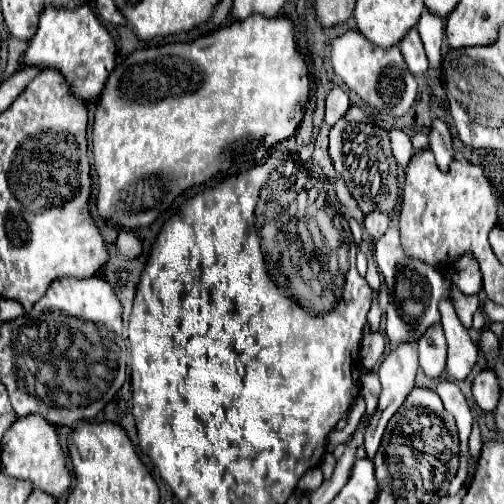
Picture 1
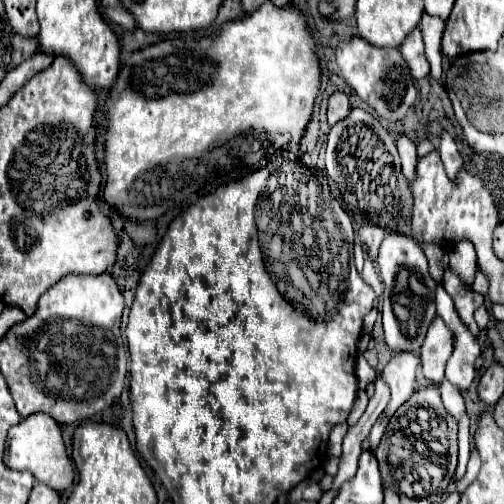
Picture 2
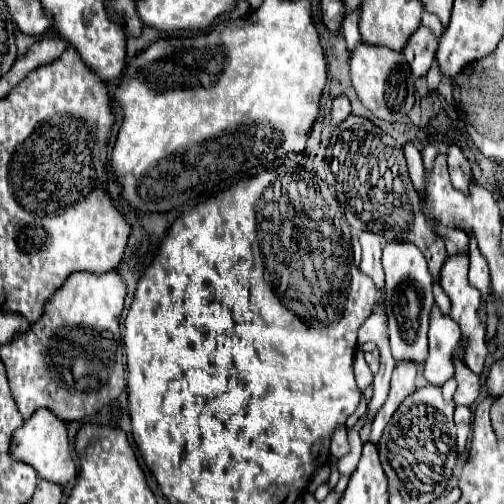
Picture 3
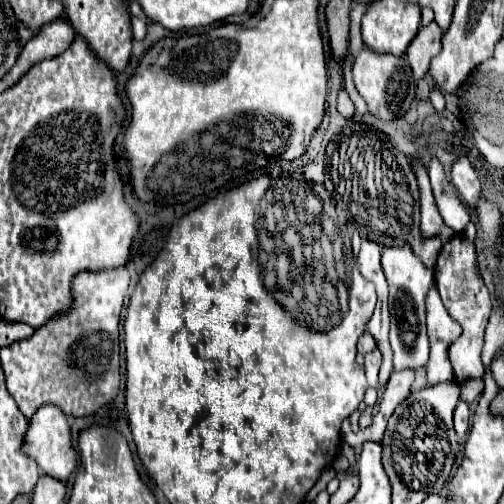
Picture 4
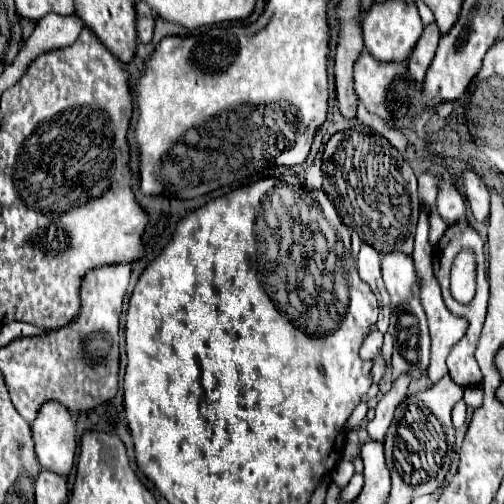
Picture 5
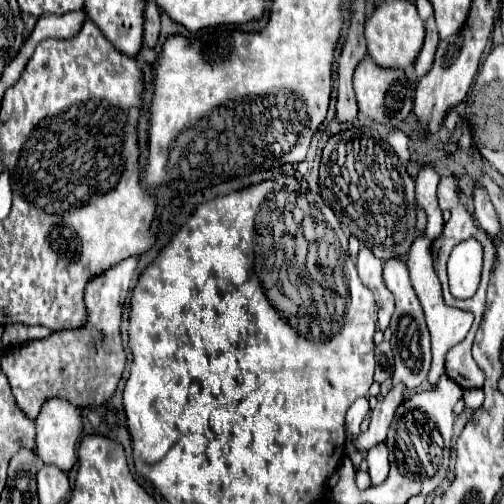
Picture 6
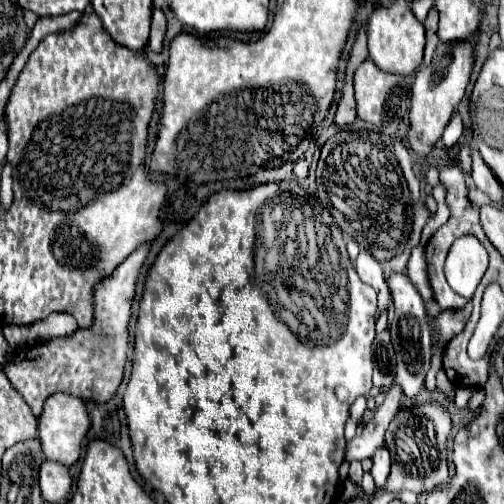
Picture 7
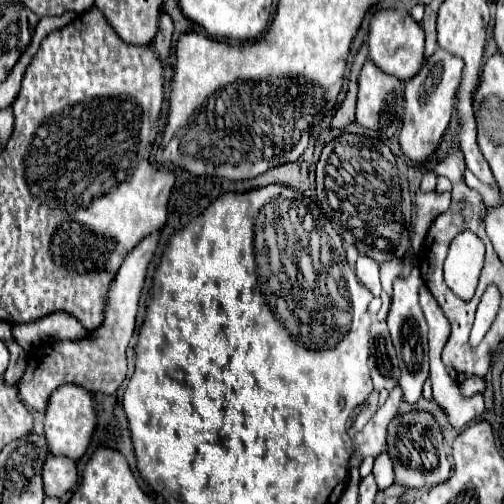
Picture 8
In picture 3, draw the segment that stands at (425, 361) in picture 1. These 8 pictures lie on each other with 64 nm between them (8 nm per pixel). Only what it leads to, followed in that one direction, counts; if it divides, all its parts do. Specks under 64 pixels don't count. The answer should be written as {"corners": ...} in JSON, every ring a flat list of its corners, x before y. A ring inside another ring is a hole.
{"corners":[[436,306,430,314,430,330,428,330,428,358,424,362,424,376,430,384,442,386,452,378,452,350,460,340,458,324,444,316]]}

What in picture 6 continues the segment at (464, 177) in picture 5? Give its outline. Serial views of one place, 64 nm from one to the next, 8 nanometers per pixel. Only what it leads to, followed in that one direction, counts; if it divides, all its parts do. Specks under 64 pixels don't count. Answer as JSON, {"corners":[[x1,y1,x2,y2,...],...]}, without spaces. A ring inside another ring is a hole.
{"corners":[[480,184,474,186,474,220,488,232,490,238,496,238,500,232,500,222,496,218,494,206,488,200,488,192,484,192,484,188,480,188]]}

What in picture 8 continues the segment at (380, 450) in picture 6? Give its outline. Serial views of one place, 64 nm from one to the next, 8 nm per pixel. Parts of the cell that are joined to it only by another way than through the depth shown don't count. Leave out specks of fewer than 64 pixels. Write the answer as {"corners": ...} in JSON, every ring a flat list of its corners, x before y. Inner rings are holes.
{"corners":[[382,452,380,456,376,456,372,474,374,474,376,484,378,484,380,490,392,486,392,482,394,482,394,472,392,472,392,460,390,460,388,452]]}

